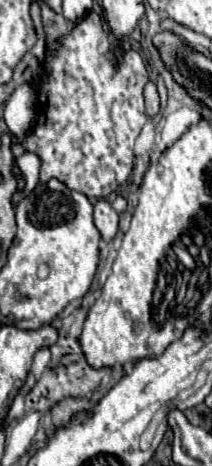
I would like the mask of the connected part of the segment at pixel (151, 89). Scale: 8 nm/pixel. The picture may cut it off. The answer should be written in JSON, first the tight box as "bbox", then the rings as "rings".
{"bbox":[145,81,159,117],"rings":[[[149,81],[145,85],[145,107],[147,107],[147,115],[149,117],[155,117],[159,113],[159,93],[157,93],[157,85],[153,81]]]}

